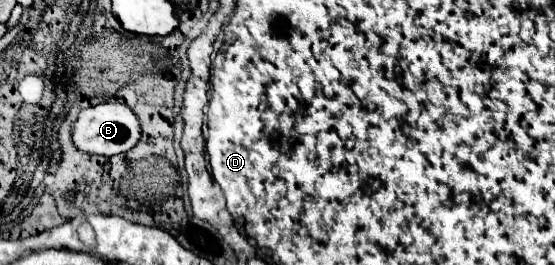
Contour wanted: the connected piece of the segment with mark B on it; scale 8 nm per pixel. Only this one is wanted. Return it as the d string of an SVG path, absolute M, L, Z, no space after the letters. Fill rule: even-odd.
M100 103L84 109L78 115L78 121L74 123L74 131L72 131L74 145L80 151L92 153L92 155L104 155L104 157L130 151L138 143L140 135L142 135L142 129L136 113L124 103Z

